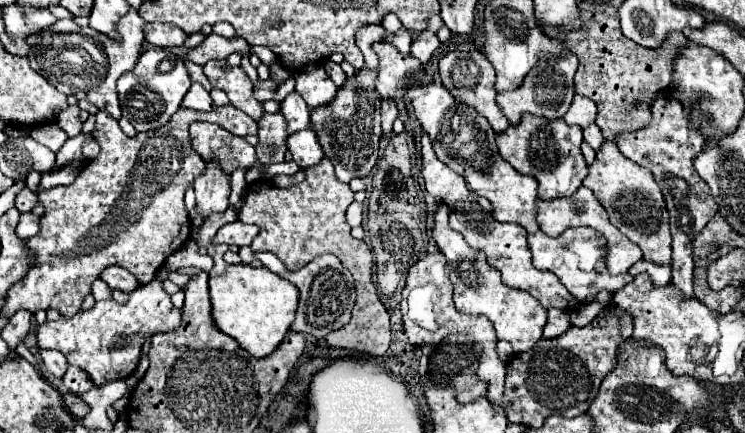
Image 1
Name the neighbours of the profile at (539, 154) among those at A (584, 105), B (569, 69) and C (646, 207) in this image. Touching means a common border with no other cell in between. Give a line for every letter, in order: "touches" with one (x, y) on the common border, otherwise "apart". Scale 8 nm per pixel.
A: touches (571, 124)
B: touches (536, 115)
C: touches (586, 176)

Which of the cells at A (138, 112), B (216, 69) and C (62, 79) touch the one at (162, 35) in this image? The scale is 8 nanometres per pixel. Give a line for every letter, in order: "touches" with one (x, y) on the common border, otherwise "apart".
A: touches (159, 47)
B: apart
C: touches (143, 31)

